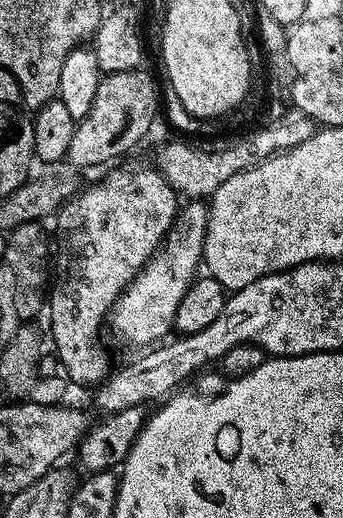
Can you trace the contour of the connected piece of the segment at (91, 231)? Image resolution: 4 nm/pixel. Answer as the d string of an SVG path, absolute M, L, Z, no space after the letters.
M129 163L126 167L116 167L112 168L114 171L102 183L93 183L86 191L81 191L78 195L76 192L72 198L62 203L55 215L55 220L57 219L57 245L55 241L55 269L57 265L57 276L55 274L52 276L51 286L47 291L47 313L49 311L49 331L53 334L54 345L57 346L55 354L60 363L60 370L67 376L70 384L93 383L92 385L100 385L111 374L109 355L101 348L100 339L101 331L103 335L103 328L106 326L109 312L113 310L113 306L117 304L117 298L124 293L126 287L129 286L129 282L144 269L146 261L157 251L161 242L165 239L166 233L171 229L171 225L177 220L179 196L172 185L161 176L156 166L149 164L148 167L145 163Z

